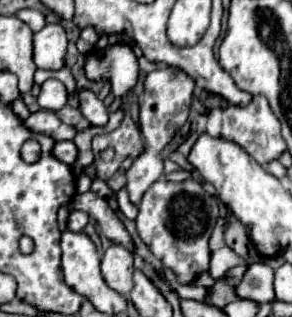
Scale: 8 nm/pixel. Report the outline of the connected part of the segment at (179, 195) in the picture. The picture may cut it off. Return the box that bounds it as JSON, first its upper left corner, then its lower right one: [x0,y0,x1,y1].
[136,177,218,285]

